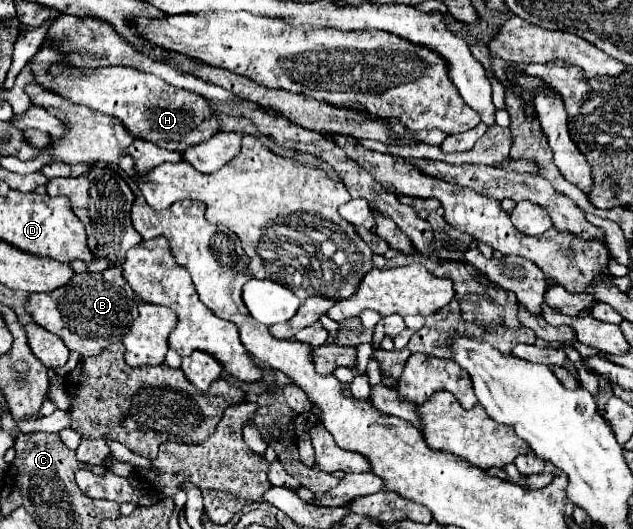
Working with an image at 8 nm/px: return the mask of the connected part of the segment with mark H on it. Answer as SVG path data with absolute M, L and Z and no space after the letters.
M39 49L31 57L31 73L37 85L47 91L61 95L69 103L79 103L91 107L99 113L117 117L133 135L151 141L167 151L183 151L183 147L191 147L201 143L203 139L213 137L217 129L217 121L209 107L205 107L205 97L169 87L163 79L155 75L141 73L129 67L101 67L101 69L77 69L71 67L61 75L51 75L51 65L61 63L61 59L51 49Z

